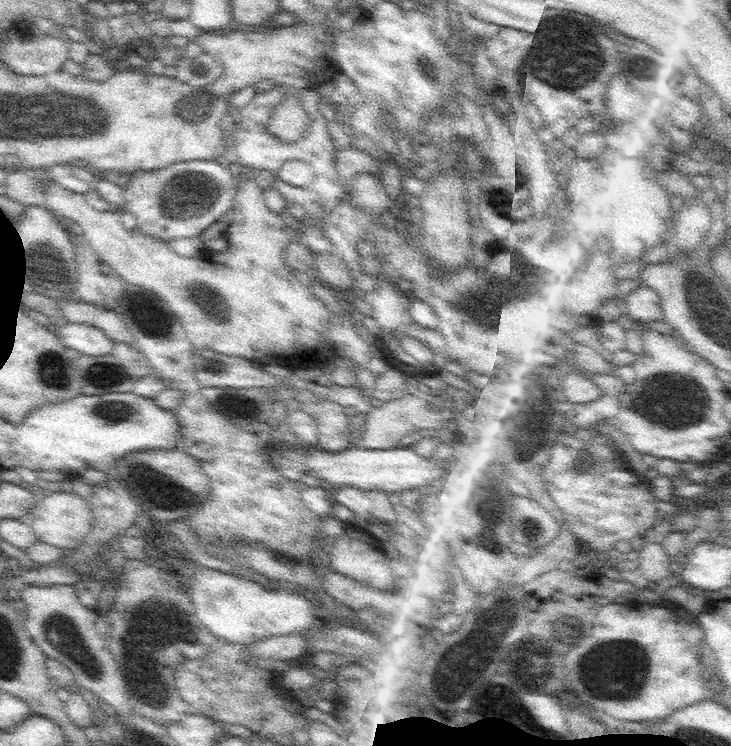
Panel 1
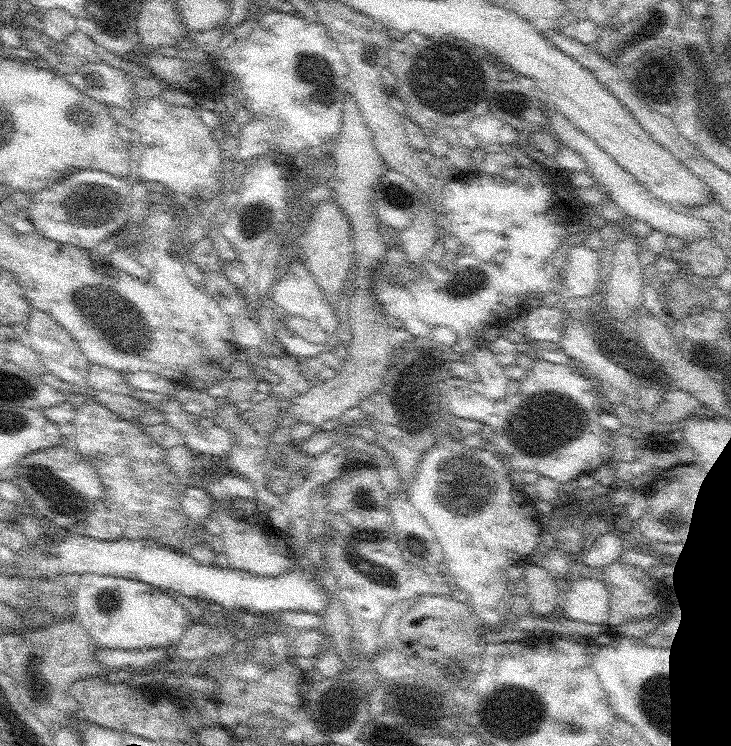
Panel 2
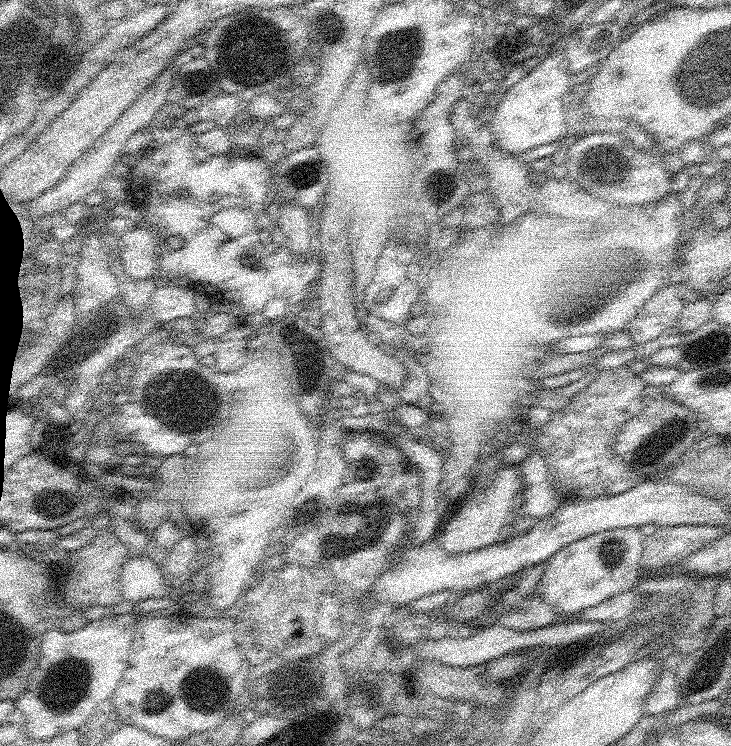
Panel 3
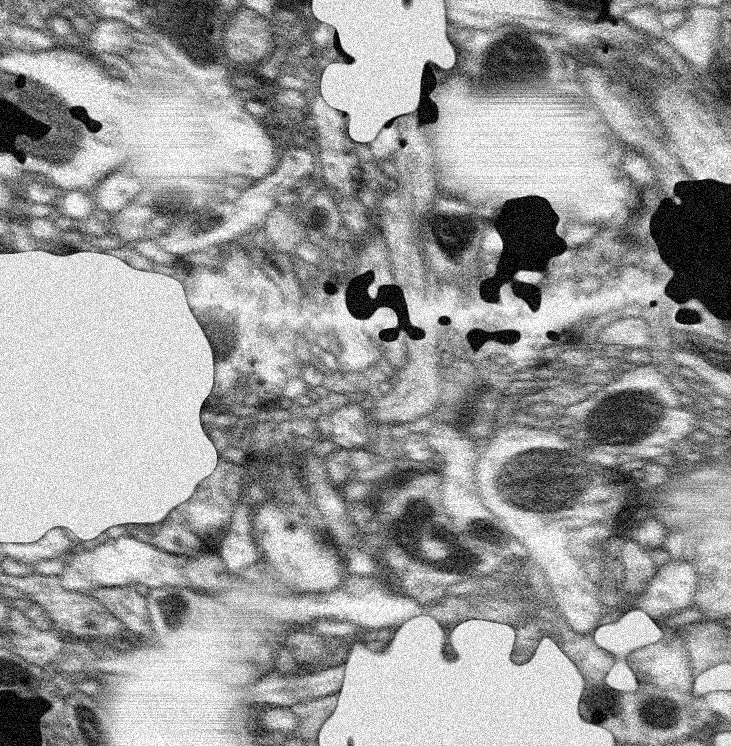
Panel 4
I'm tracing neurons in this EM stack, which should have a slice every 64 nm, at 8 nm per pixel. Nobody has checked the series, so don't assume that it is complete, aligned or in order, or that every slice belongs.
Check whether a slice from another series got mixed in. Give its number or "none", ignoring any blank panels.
none

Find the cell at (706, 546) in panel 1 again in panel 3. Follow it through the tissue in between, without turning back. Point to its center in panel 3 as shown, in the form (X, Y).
(140, 580)

